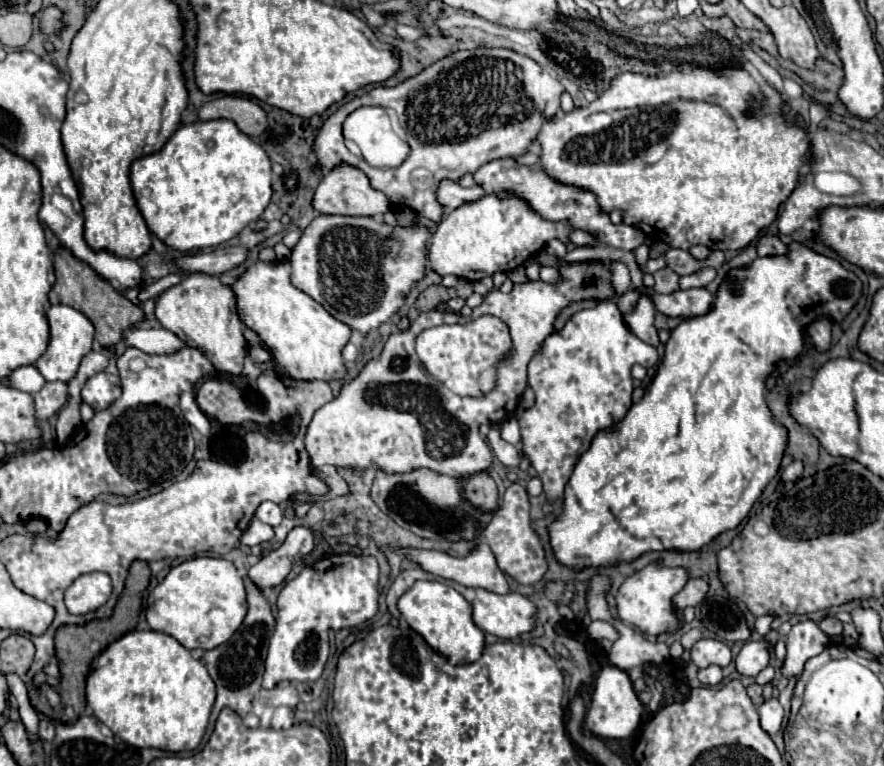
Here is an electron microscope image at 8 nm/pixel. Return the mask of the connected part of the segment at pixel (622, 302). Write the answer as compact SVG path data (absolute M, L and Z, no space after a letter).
M628 290L624 296L620 296L618 298L618 306L620 306L620 310L626 314L626 312L630 312L632 308L634 308L634 304L636 304L636 300L640 298L640 294L636 292L636 290Z

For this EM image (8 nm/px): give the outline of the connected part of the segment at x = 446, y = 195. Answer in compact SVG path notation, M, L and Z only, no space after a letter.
M442 180L438 184L438 190L434 192L438 202L446 208L446 210L454 210L466 202L474 202L478 198L484 196L484 190L476 184L472 188L464 188L458 182L450 182L450 180Z

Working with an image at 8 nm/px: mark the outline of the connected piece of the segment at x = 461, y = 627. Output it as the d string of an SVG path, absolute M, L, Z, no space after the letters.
M418 580L402 598L398 598L398 610L412 630L416 630L428 646L442 654L450 664L470 664L480 658L484 644L484 632L472 622L470 604L452 586L442 582Z

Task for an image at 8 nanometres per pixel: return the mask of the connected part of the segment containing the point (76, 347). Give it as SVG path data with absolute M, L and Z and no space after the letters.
M66 304L50 306L46 314L48 314L48 324L50 324L50 344L48 344L48 350L44 352L44 356L38 358L36 368L48 382L56 382L56 380L70 382L76 376L82 358L92 350L94 326L90 320L86 320L86 316L82 316L82 312L78 312Z

